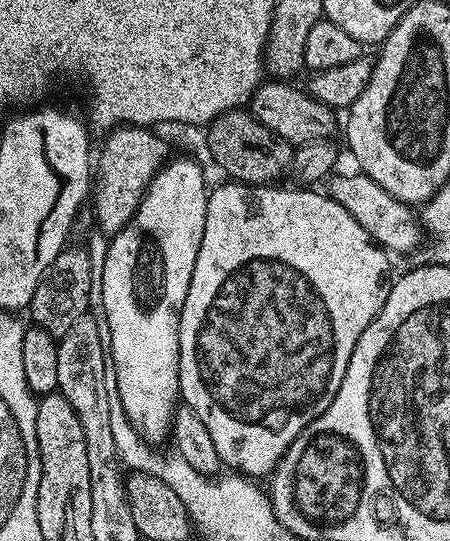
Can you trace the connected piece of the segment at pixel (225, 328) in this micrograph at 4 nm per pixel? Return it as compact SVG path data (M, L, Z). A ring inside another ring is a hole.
M225 180L222 186L217 186L208 191L209 203L207 204L207 220L205 221L205 231L203 232L203 240L199 248L199 256L195 260L195 272L189 281L187 288L187 300L181 309L181 323L179 324L179 384L181 385L180 401L193 409L195 416L199 416L199 420L203 420L207 432L211 432L211 440L215 444L216 450L219 452L222 463L230 471L236 472L242 476L255 476L253 474L272 475L277 462L285 453L287 448L299 436L299 432L303 432L303 428L307 428L307 424L311 424L311 420L315 420L326 410L331 404L331 400L335 400L335 392L339 392L339 384L343 384L343 376L347 372L347 364L351 360L351 352L355 348L355 344L359 340L359 336L363 336L363 332L367 328L367 324L371 324L371 320L375 320L375 316L383 308L385 296L387 293L387 281L385 277L389 274L389 258L390 255L382 250L376 242L373 241L363 228L359 228L359 224L355 220L355 216L351 216L351 212L347 212L347 208L343 208L343 204L339 204L328 193L321 192L316 194L313 188L297 188L301 190L276 190L278 187L273 184L264 186L254 186L243 182L235 182Z

